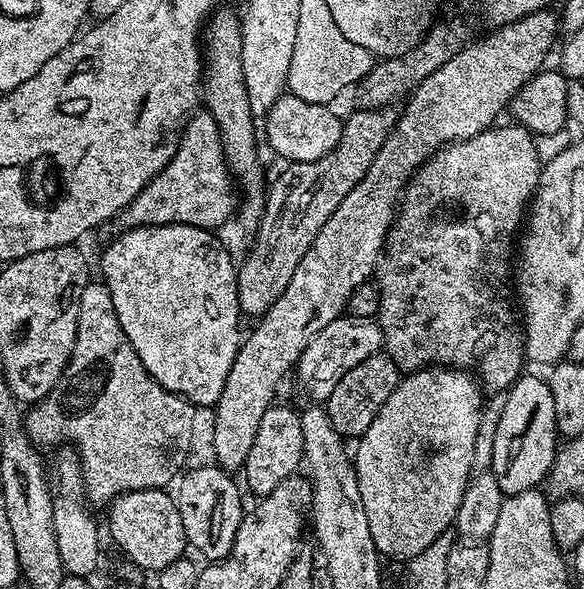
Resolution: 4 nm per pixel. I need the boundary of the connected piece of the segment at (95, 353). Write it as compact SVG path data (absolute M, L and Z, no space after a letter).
M91 281L82 294L80 313L78 314L78 328L76 329L76 341L72 349L72 357L62 374L61 384L54 387L52 393L48 393L48 397L44 397L38 403L33 404L25 412L24 426L26 434L34 440L35 444L43 445L42 443L47 443L48 446L52 447L51 449L57 448L59 445L73 447L81 456L82 479L86 499L91 504L103 503L103 505L109 505L126 491L166 489L179 478L180 472L187 466L186 458L189 457L190 446L194 443L194 411L196 412L195 404L189 403L183 395L177 395L161 387L148 373L148 369L144 369L144 361L140 361L136 349L132 349L132 341L128 341L124 329L120 329L120 321L116 317L114 306L112 305L112 293L106 287L105 282Z

